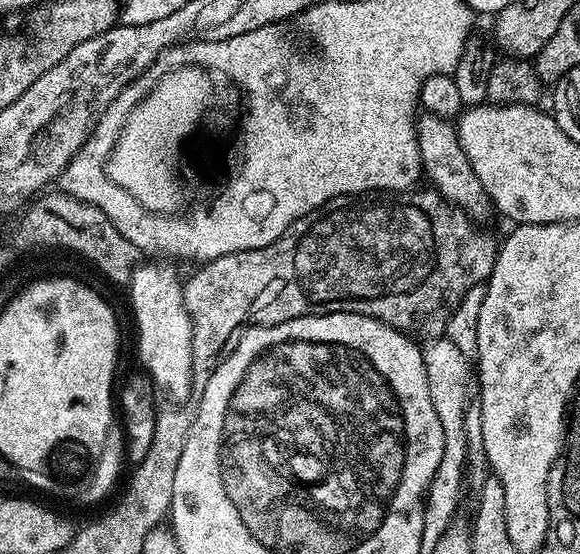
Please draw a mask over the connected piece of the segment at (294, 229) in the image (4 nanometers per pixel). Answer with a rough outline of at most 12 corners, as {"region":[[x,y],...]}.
{"region":[[437,190],[338,196],[187,275],[193,383],[247,326],[445,337],[500,244]]}

